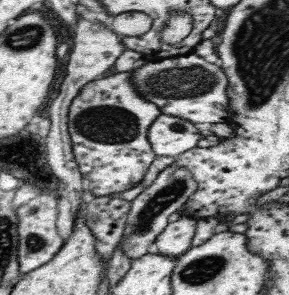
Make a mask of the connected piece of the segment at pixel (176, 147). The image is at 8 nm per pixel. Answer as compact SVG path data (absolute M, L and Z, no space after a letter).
M163 113L155 117L155 121L147 130L147 141L156 156L165 155L175 158L197 146L200 137L201 134L193 123Z

